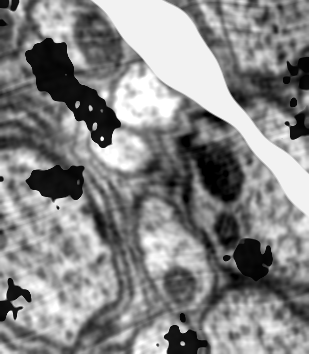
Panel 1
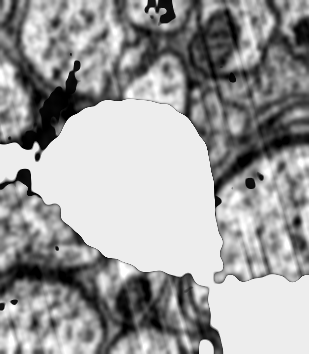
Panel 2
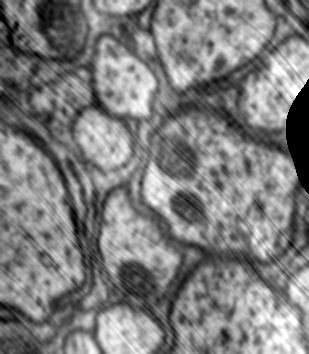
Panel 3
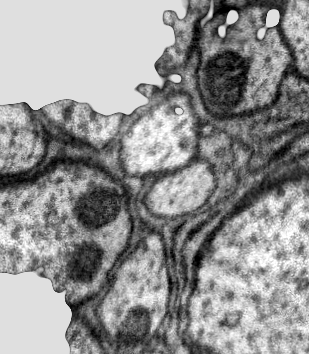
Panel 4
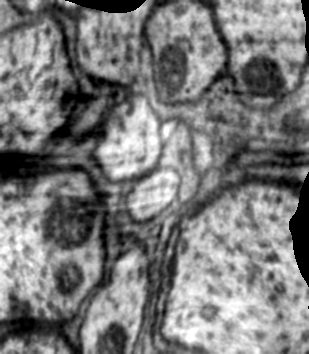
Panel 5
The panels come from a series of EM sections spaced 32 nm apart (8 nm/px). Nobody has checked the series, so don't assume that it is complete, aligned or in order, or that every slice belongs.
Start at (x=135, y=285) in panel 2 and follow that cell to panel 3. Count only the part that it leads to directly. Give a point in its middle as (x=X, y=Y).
(x=136, y=264)

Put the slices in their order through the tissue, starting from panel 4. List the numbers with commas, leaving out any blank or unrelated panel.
4, 3, 2, 1, 5

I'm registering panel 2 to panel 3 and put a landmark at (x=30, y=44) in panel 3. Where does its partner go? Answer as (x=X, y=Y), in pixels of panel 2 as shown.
(x=244, y=66)

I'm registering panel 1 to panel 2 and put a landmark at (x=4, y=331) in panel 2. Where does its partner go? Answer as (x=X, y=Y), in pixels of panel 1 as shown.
(x=288, y=350)

